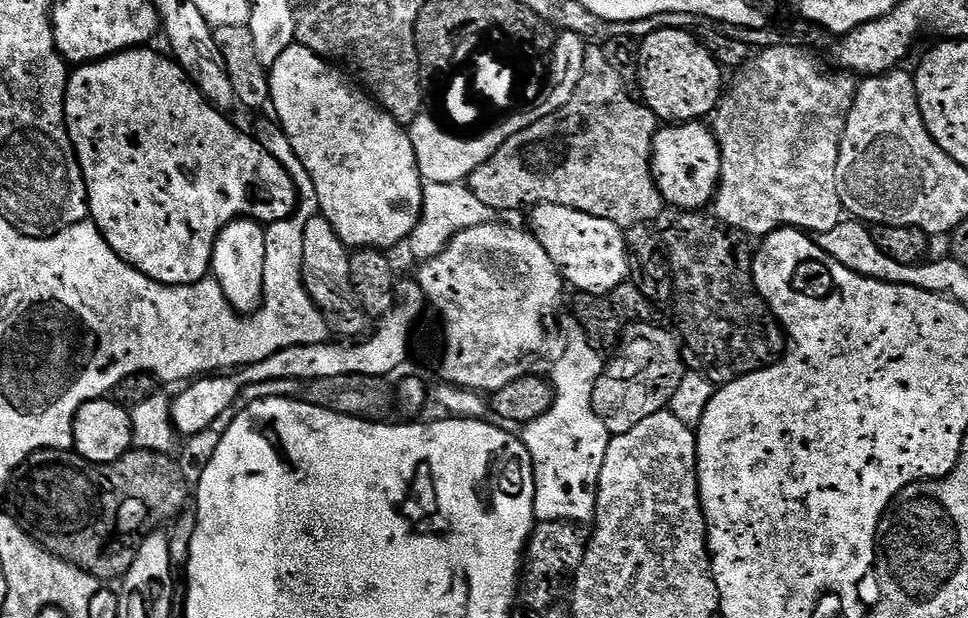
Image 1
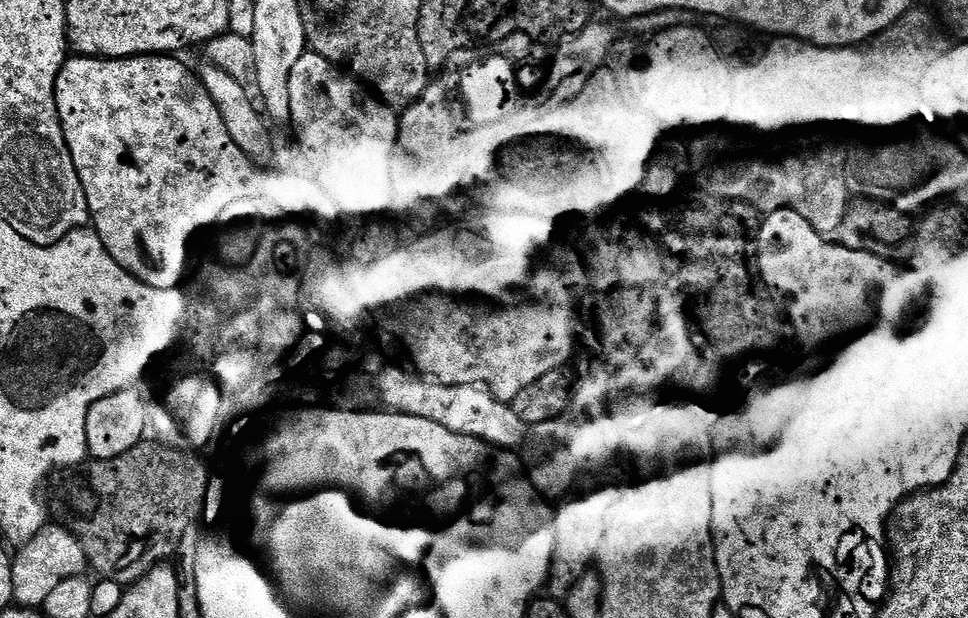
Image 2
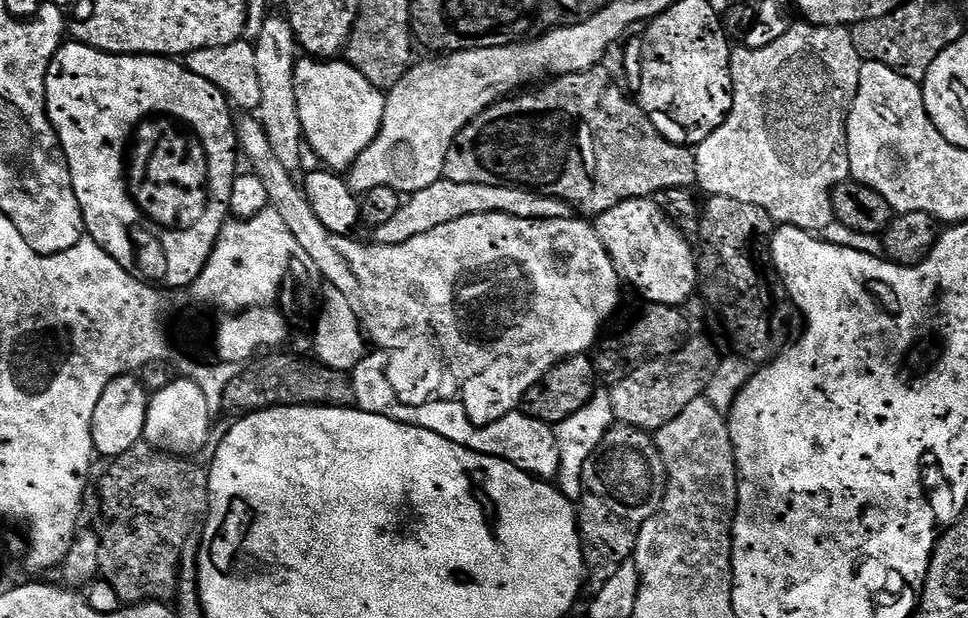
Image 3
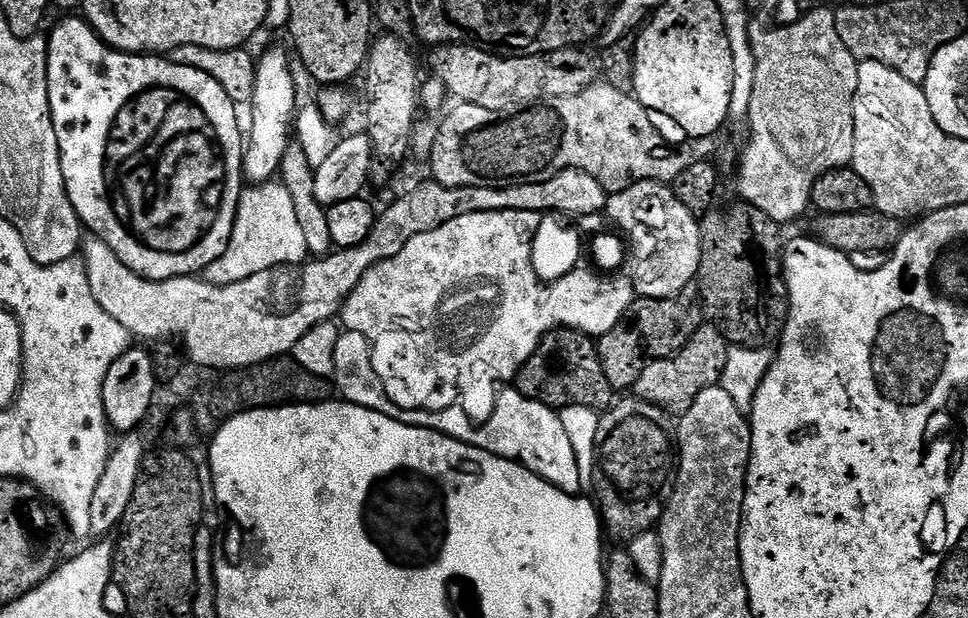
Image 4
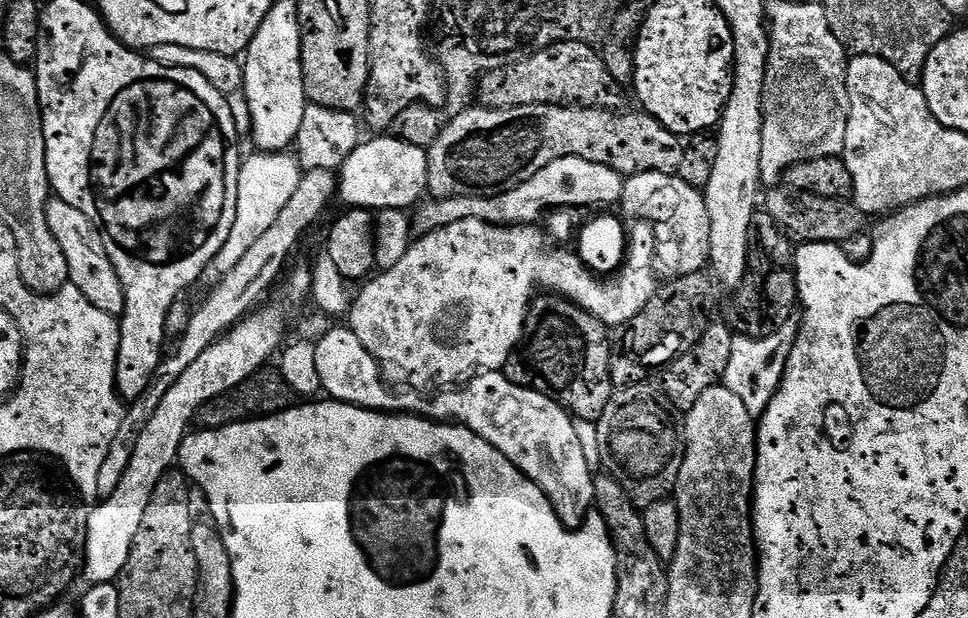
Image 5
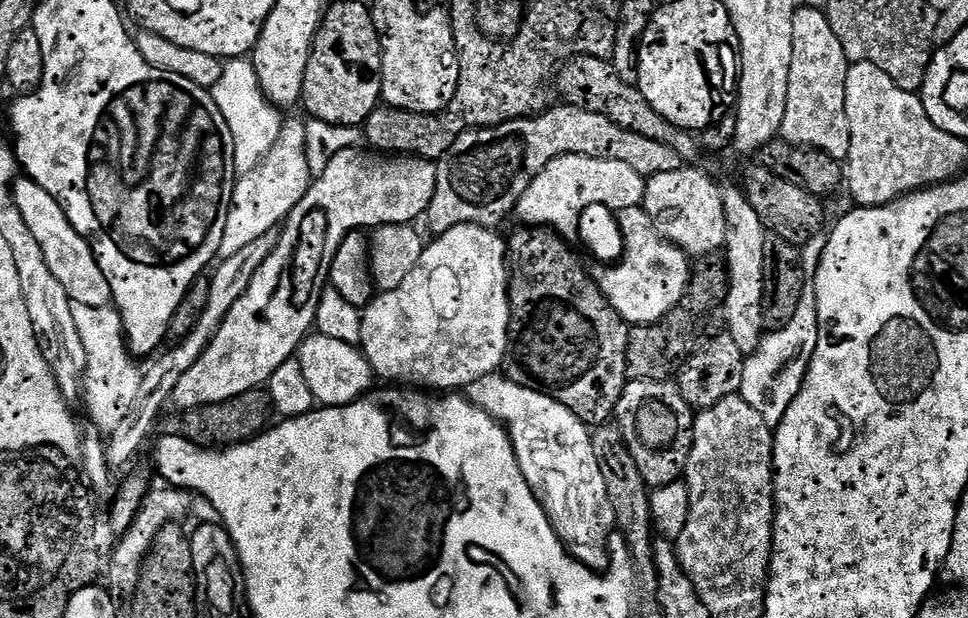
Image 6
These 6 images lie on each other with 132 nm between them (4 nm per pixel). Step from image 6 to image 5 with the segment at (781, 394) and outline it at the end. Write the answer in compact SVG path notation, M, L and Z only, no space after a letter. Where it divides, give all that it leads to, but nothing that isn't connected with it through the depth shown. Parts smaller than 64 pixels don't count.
M797 312L787 320L785 326L762 339L754 339L747 334L733 335L730 361L726 366L722 384L732 394L737 394L738 398L742 399L753 419L759 419L764 415L774 394L780 388L780 383L784 379L786 362L789 361L790 351L793 350L794 342L797 341L800 328L801 316Z

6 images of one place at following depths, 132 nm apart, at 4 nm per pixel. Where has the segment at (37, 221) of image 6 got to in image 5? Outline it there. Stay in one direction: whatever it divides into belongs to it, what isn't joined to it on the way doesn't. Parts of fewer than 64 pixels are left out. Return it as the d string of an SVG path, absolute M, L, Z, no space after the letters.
M52 198L48 202L48 225L54 238L58 238L58 246L62 246L62 254L66 254L71 287L82 290L82 294L90 298L90 302L98 310L117 318L123 316L122 282L110 262L110 254L106 254L105 237L92 225L90 218L86 218L82 210L74 210L74 206L64 200Z

